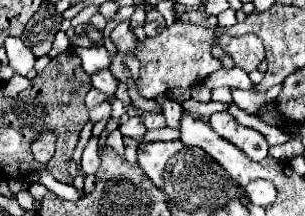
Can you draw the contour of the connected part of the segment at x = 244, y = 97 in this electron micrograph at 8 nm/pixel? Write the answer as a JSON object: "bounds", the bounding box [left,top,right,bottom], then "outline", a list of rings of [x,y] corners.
{"bounds":[233,85,281,115],"outline":[[[275,85],[275,87],[271,87],[271,89],[265,91],[265,93],[257,93],[257,91],[253,91],[253,89],[247,89],[247,91],[235,89],[235,91],[233,91],[233,103],[235,103],[239,109],[247,111],[249,115],[253,115],[253,113],[259,109],[259,105],[269,103],[271,99],[275,99],[275,97],[279,95],[279,91],[281,91],[281,85]]]}

